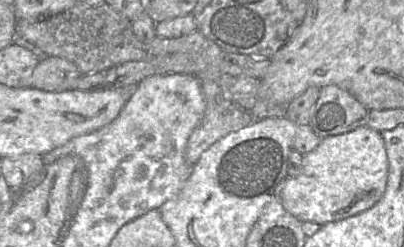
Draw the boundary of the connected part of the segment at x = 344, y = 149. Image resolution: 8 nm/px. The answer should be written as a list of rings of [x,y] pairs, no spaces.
[[[362,126],[347,133],[322,138],[319,145],[302,156],[300,173],[287,177],[278,195],[284,208],[298,220],[319,226],[346,219],[375,205],[383,196],[388,179],[388,159],[382,134]]]

